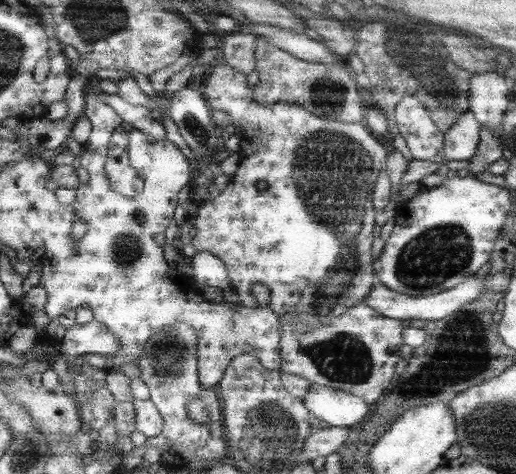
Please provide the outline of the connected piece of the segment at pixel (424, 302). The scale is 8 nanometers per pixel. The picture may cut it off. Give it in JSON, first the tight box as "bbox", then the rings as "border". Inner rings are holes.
{"bbox":[365,275,485,321],"border":[[[474,275],[469,276],[464,282],[457,284],[450,290],[445,290],[441,293],[427,294],[420,296],[410,296],[402,294],[389,288],[386,288],[382,283],[376,282],[372,290],[367,294],[365,302],[370,308],[377,310],[380,314],[386,315],[388,318],[395,318],[401,321],[404,320],[442,320],[449,314],[456,313],[457,310],[464,306],[467,302],[473,301],[481,297],[485,280],[478,281]]]}

